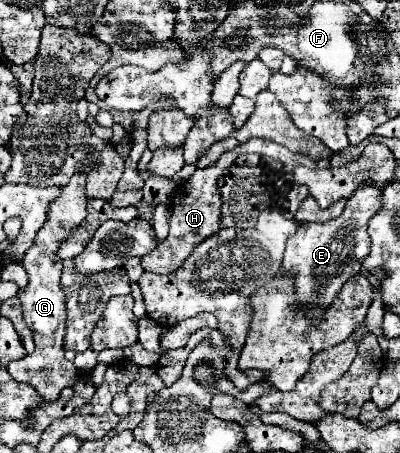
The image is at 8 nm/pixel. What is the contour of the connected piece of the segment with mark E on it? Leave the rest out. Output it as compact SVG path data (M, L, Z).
M363 184L361 188L357 188L357 192L347 200L345 210L341 212L339 218L331 220L331 222L323 222L323 224L299 224L297 232L287 240L287 250L285 250L285 258L283 258L283 270L293 270L295 272L295 294L301 302L313 302L315 308L311 308L311 316L315 318L315 324L319 322L319 316L323 314L323 306L327 306L329 302L333 302L333 298L337 296L337 292L341 290L341 286L349 280L361 274L361 262L367 258L369 254L369 234L367 234L367 222L371 220L371 216L375 216L381 210L381 194L383 190L375 184Z

